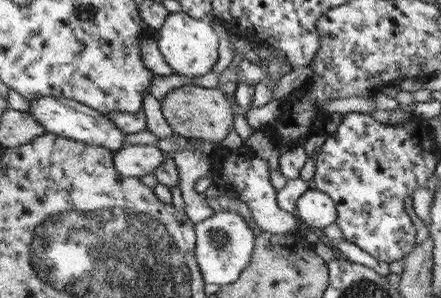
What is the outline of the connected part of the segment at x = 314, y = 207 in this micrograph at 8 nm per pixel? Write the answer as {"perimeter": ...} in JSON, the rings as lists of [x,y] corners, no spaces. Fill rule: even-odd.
{"perimeter":[[[313,187],[299,196],[294,205],[295,215],[311,228],[323,229],[336,221],[335,206],[323,192]]]}

